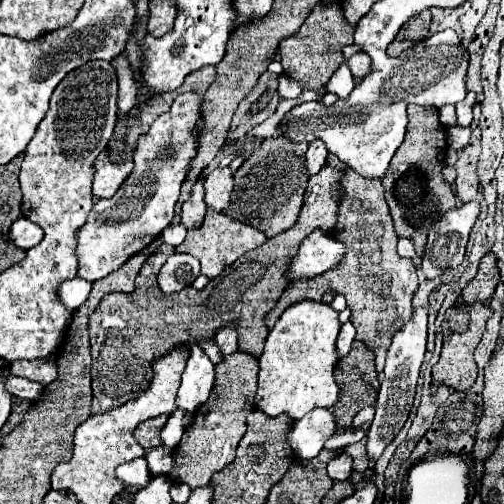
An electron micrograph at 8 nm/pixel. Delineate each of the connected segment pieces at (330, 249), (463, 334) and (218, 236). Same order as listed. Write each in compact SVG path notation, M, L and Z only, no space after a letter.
M312 231L312 235L308 235L296 255L292 257L290 269L284 273L288 283L294 281L304 281L316 275L322 275L334 267L338 267L344 259L346 253L346 245L342 241L338 241L332 233L326 231Z
M458 303L452 305L442 321L442 335L444 335L444 347L440 353L438 363L432 369L432 381L438 385L446 385L454 391L468 391L476 381L476 361L474 361L474 349L482 341L482 335L486 331L486 323L492 317L492 309L484 303Z
M208 211L206 219L204 219L204 225L198 231L190 231L188 237L184 239L184 243L176 247L176 253L187 253L200 259L202 275L208 275L212 279L212 277L220 275L224 271L224 267L228 267L234 259L238 259L240 255L260 247L264 241L266 241L266 235L256 231L256 227L252 227L244 221L232 219L224 213Z

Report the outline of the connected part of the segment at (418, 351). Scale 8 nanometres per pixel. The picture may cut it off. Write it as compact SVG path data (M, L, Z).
M418 309L414 311L414 317L394 335L388 357L386 357L386 365L382 371L382 385L378 391L378 399L376 399L376 415L374 421L368 429L368 443L366 443L366 451L370 455L372 461L378 461L378 457L384 453L386 445L400 433L400 429L404 427L408 413L412 409L412 401L414 401L414 389L416 389L416 379L418 379L418 369L422 365L424 353L426 353L426 329L428 329L428 309Z

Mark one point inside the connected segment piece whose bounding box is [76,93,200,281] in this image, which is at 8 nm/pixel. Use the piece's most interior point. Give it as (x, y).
(143, 207)

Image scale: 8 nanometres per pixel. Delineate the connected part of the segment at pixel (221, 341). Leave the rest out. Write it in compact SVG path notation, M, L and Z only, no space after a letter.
M222 327L218 333L216 333L216 345L220 349L220 355L226 357L230 353L234 353L238 349L238 343L236 343L236 329L234 327Z

